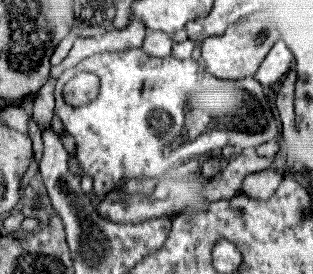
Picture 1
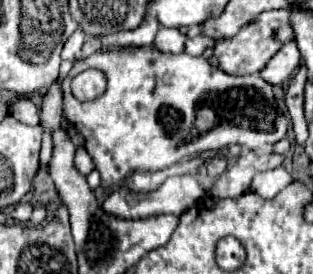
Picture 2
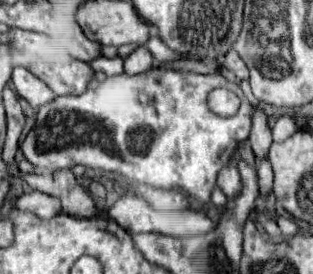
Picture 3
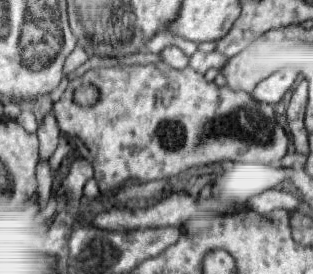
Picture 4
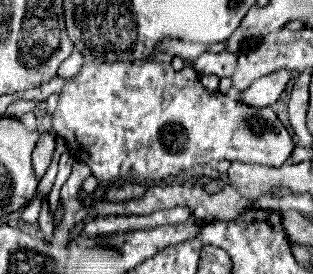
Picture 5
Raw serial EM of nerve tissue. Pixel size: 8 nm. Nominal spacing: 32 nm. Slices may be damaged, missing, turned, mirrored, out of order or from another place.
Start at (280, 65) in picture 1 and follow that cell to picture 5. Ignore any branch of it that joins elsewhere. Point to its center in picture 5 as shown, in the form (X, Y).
(266, 91)

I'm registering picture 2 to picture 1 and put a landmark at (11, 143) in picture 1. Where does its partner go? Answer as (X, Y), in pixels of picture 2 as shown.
(20, 136)

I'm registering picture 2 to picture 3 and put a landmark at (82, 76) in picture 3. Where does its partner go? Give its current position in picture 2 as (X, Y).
(226, 55)

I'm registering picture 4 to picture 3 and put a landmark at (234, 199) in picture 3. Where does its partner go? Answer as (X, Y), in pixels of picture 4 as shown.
(75, 192)

